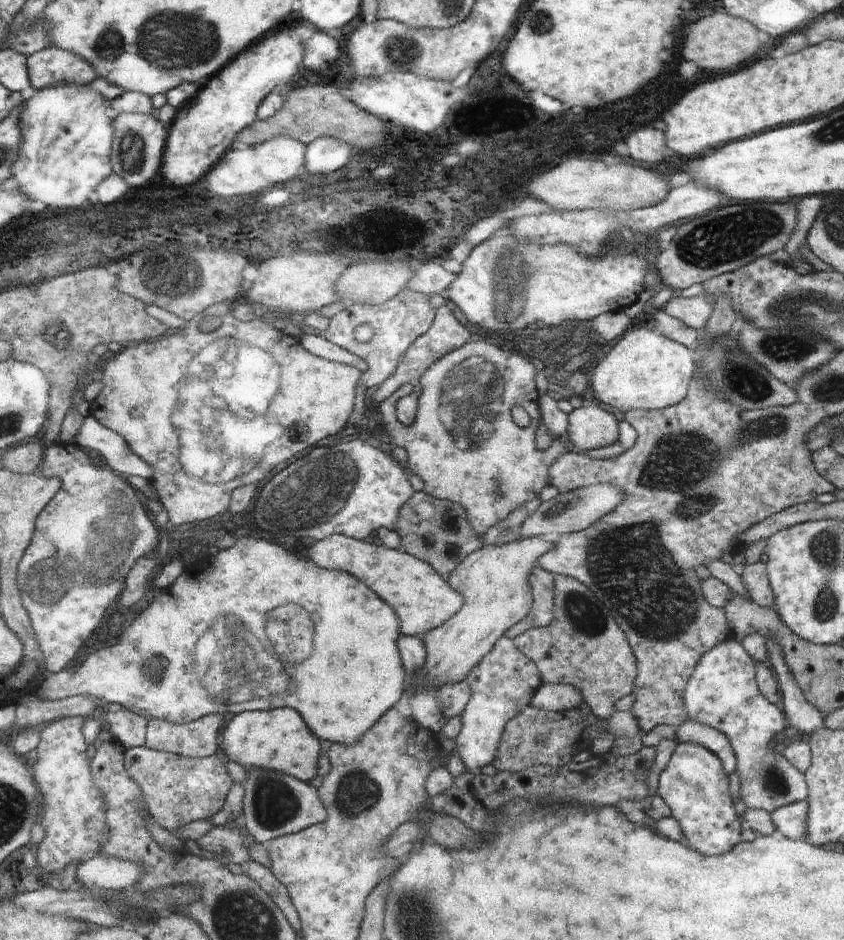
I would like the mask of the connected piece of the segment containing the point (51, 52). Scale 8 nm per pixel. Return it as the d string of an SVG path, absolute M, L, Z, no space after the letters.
M53 46L32 55L29 68L34 91L58 84L85 86L99 78L96 68L86 58Z

